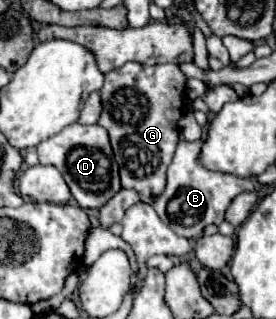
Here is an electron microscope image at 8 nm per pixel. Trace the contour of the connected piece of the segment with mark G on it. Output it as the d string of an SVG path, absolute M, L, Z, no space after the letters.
M127 62L105 74L101 88L103 110L97 124L109 132L123 188L133 188L143 198L159 196L165 188L165 170L179 142L177 122L183 114L185 80L177 64L143 66Z

